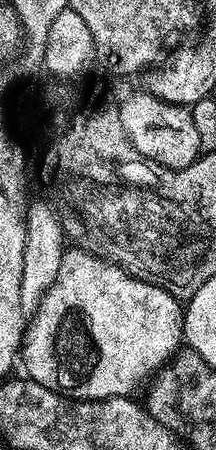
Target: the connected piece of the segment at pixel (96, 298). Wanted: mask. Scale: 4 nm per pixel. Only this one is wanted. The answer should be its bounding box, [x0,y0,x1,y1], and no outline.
[22,249,184,399]

